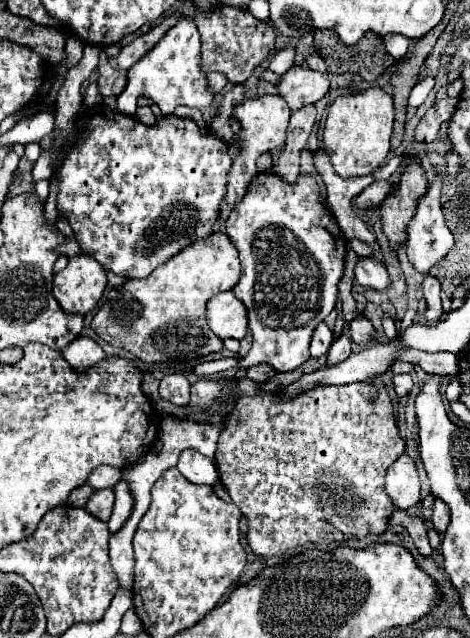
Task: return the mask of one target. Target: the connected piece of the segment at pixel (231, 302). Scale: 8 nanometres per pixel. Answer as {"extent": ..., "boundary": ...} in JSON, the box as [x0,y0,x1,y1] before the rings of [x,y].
{"extent":[206,290,248,340],"boundary":[[[228,290],[220,292],[206,304],[206,322],[210,330],[224,338],[242,340],[248,332],[248,318],[244,304]]]}

